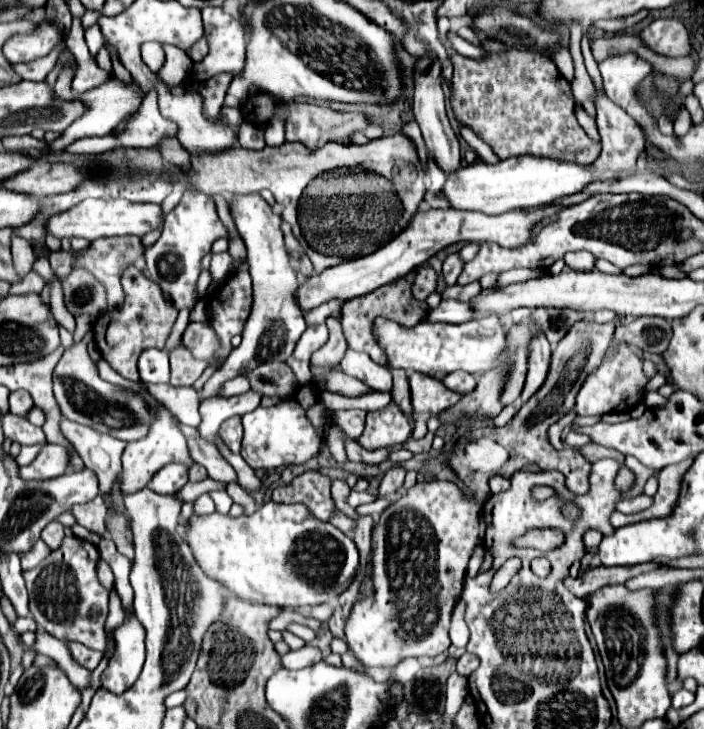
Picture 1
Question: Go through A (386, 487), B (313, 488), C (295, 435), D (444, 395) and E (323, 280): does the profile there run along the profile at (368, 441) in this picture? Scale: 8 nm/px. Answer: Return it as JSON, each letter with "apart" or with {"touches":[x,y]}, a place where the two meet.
{"A":"apart","B":"apart","C":"apart","D":{"touches":[412,425]},"E":"apart"}

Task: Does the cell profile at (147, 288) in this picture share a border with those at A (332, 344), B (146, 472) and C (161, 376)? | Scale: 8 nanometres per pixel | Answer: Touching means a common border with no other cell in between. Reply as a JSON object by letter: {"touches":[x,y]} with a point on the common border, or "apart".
{"A":"apart","B":{"touches":[117,372]},"C":{"touches":[139,357]}}

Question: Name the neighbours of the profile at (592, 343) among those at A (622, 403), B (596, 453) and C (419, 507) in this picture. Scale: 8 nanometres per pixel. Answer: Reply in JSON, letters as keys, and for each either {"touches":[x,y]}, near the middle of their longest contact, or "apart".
{"A":{"touches":[589,375]},"B":{"touches":[584,457]},"C":{"touches":[476,500]}}

